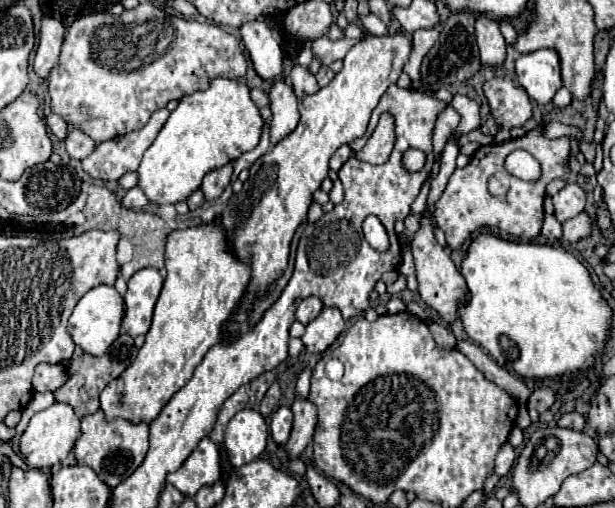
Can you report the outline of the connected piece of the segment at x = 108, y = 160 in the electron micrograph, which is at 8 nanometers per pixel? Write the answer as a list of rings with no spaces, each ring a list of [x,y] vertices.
[[[154,113],[146,127],[138,133],[118,141],[102,141],[84,159],[84,171],[96,171],[98,175],[114,175],[120,179],[126,173],[134,173],[140,167],[144,151],[152,145],[158,131],[164,127],[168,113]]]

